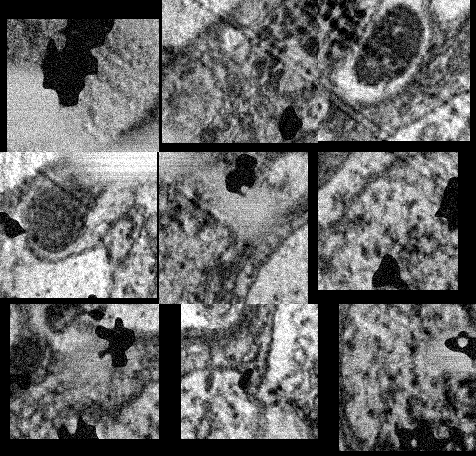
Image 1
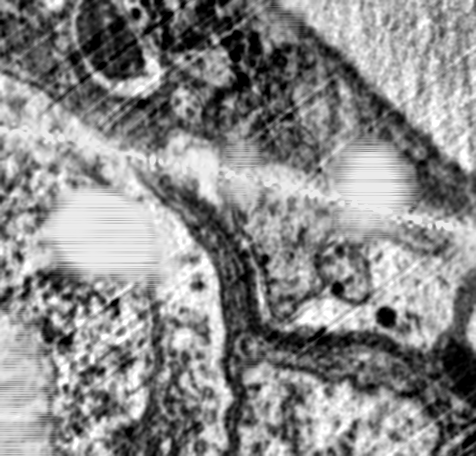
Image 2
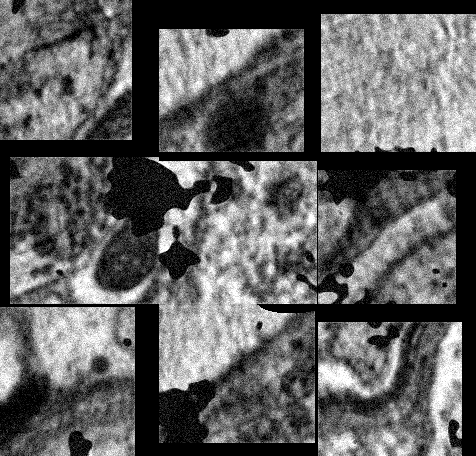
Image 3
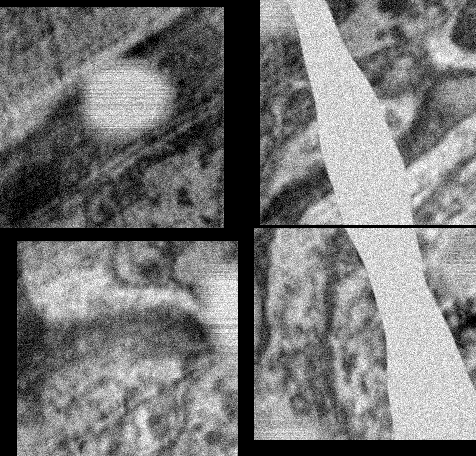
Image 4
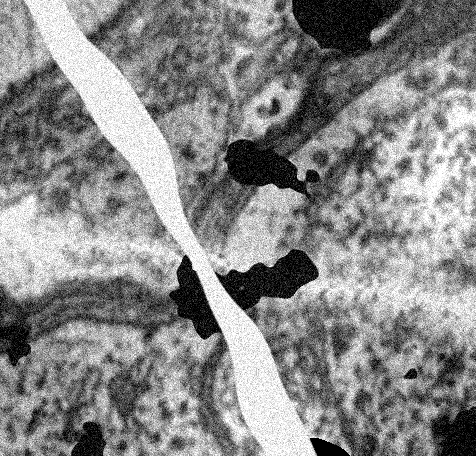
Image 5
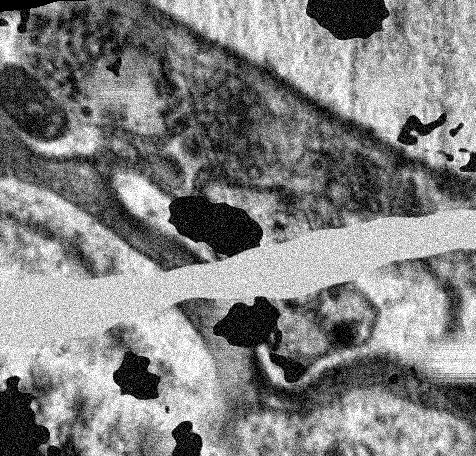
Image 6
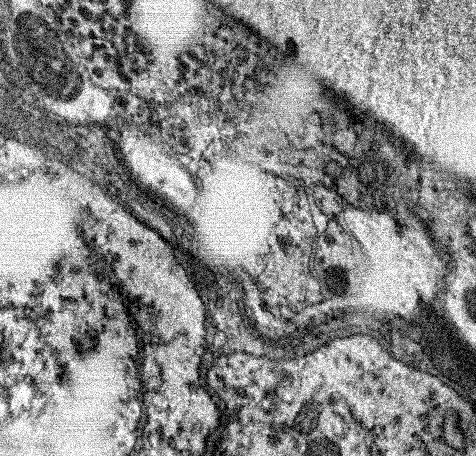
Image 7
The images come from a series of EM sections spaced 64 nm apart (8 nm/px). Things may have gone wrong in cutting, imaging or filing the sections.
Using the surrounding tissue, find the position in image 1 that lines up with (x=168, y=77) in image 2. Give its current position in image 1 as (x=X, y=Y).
(x=330, y=80)

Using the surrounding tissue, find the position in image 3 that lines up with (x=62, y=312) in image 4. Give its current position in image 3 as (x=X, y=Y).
(x=69, y=370)

